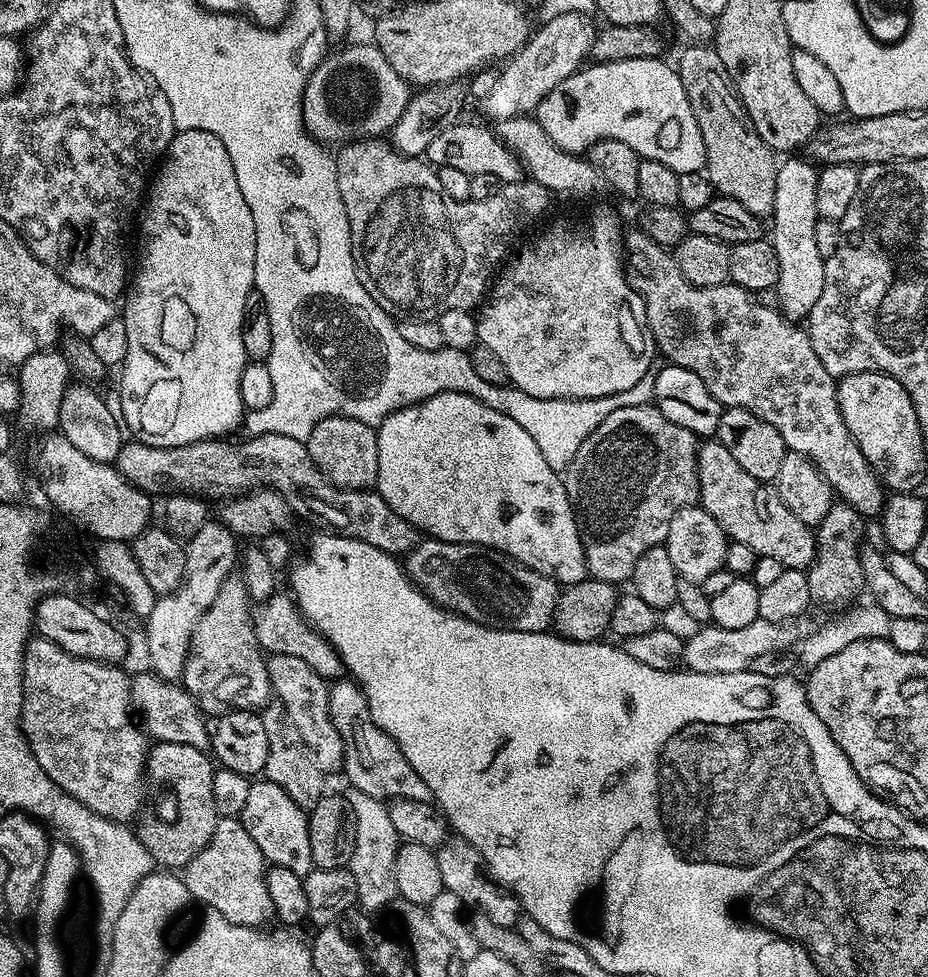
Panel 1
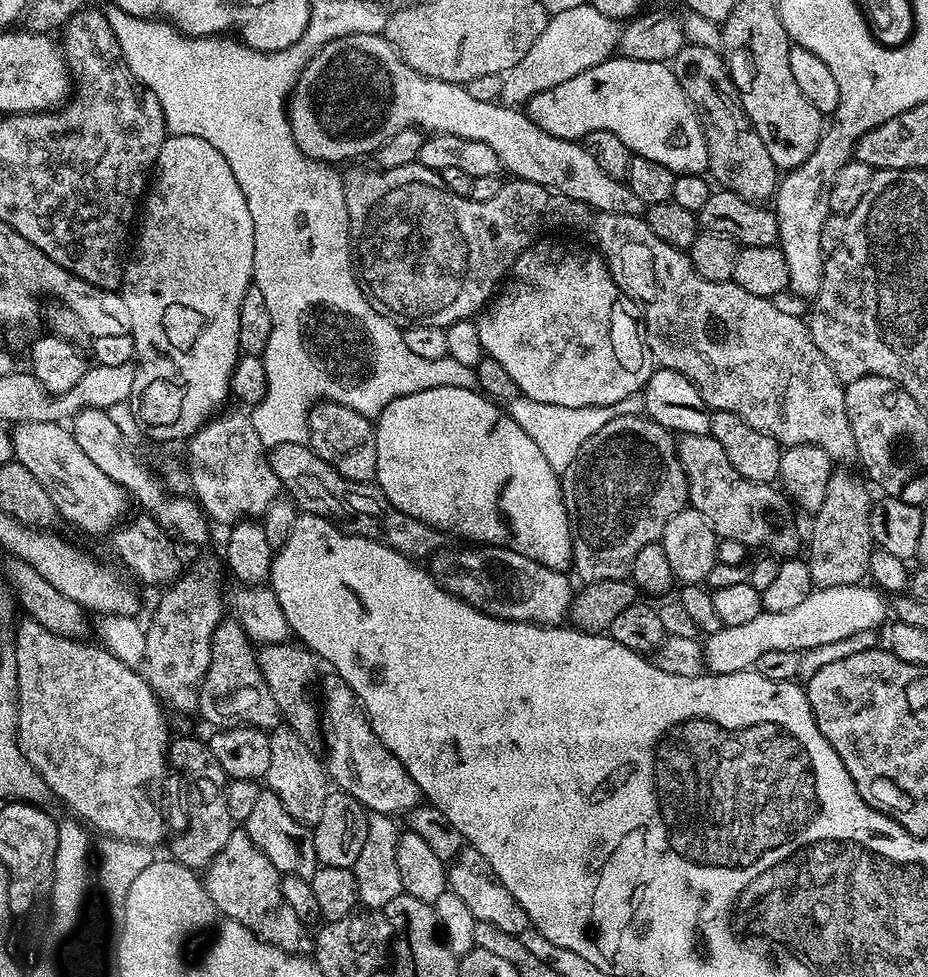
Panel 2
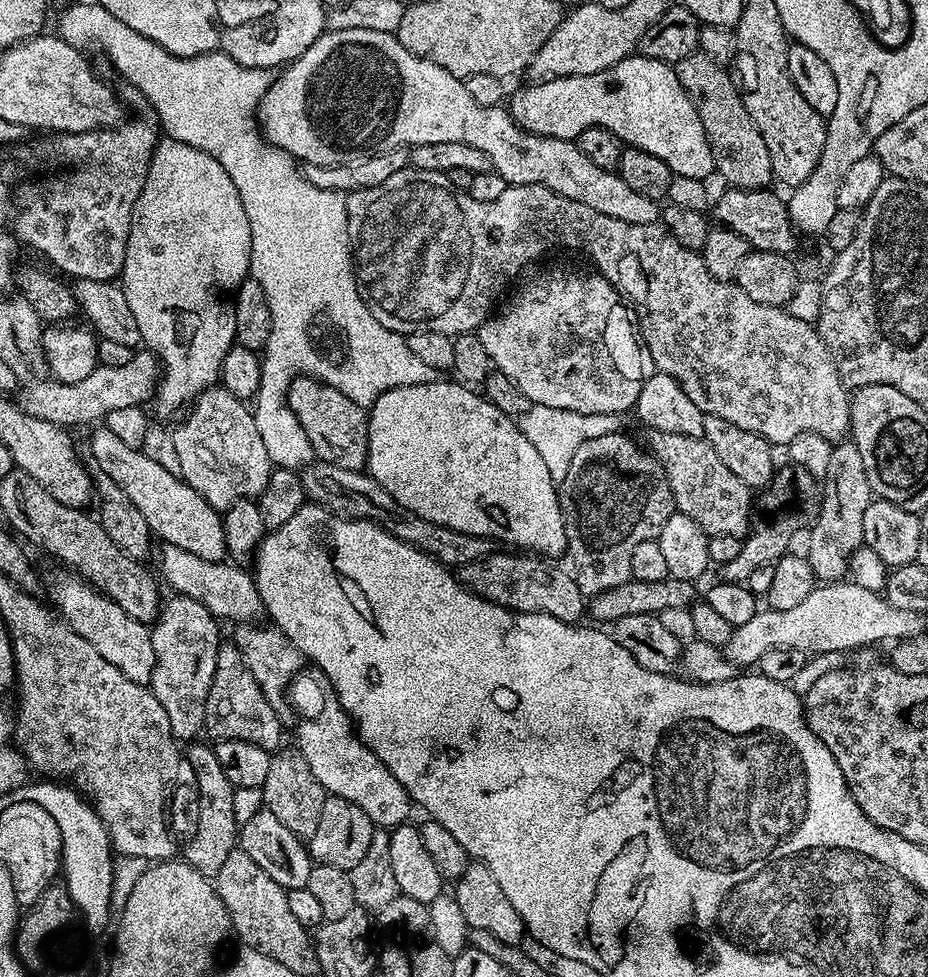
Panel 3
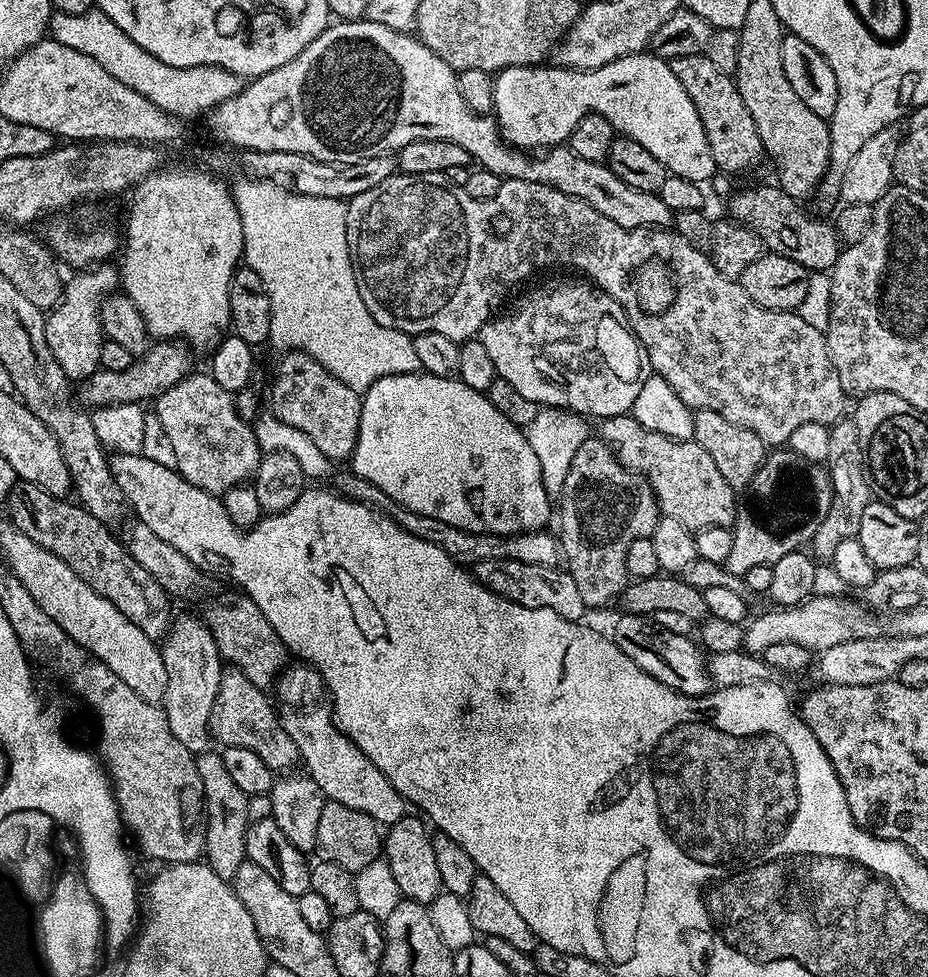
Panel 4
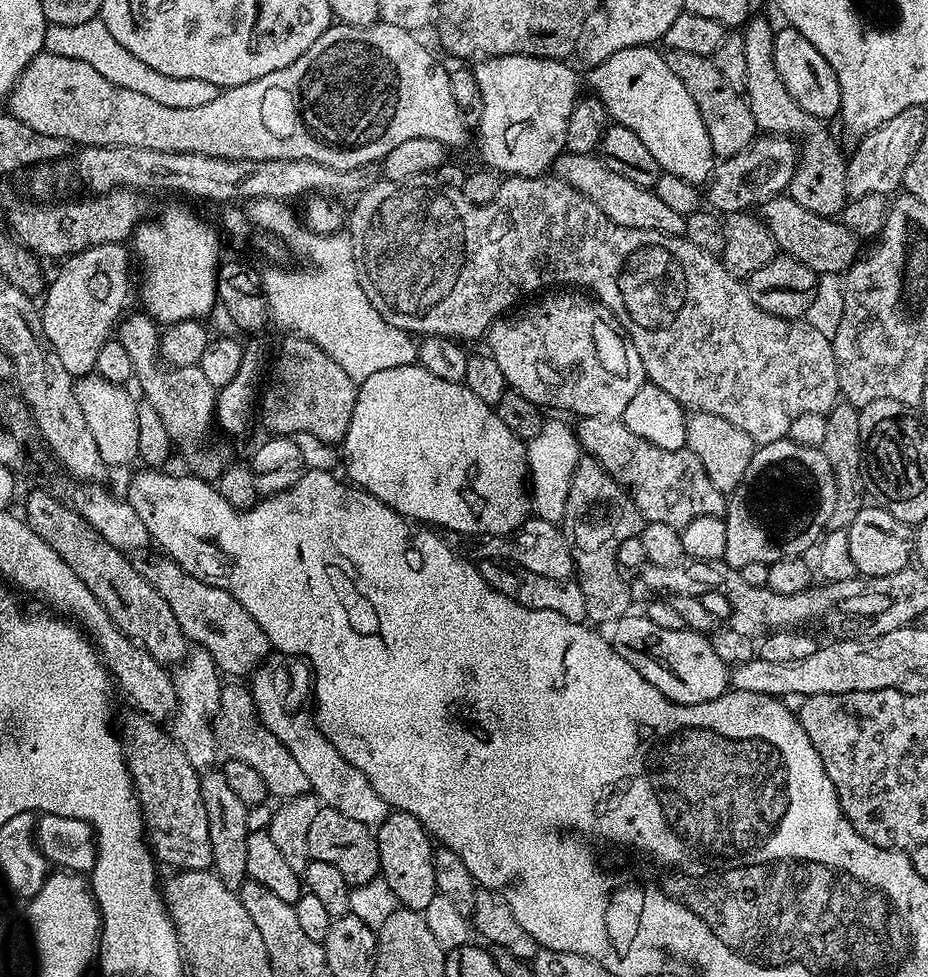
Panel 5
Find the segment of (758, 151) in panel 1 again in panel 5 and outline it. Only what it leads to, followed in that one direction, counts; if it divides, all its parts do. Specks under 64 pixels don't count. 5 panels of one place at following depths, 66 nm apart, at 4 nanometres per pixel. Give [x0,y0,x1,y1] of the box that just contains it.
[663,50,758,157]

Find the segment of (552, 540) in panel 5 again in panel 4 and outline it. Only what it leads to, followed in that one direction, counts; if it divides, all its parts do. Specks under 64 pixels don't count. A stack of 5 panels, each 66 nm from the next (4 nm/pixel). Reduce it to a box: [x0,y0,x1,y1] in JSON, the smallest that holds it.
[338,475,561,566]

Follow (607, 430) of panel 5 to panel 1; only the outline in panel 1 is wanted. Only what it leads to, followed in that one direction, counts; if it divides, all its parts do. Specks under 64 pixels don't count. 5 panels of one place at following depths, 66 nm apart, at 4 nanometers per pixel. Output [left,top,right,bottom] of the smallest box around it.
[696,438,818,570]

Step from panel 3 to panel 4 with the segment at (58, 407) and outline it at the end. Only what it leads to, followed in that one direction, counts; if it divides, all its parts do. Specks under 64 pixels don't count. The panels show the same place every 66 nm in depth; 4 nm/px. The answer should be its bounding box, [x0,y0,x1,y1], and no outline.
[78,340,193,410]

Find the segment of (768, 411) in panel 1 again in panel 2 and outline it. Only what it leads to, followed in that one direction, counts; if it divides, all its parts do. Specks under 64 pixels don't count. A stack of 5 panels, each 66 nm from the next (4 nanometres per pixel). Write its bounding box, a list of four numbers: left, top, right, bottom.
[591,212,856,462]

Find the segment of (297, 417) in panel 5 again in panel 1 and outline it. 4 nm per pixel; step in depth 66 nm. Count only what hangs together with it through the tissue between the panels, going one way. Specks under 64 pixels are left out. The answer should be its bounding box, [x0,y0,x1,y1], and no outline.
[306,416,378,492]

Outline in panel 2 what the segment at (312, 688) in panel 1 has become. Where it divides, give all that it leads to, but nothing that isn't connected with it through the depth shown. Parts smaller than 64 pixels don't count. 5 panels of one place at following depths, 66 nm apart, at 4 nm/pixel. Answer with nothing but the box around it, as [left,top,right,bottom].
[256,642,322,750]

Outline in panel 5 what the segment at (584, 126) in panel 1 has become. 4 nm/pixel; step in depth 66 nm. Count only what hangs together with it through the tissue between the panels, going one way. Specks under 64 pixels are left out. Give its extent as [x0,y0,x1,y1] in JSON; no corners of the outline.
[475,46,718,185]

